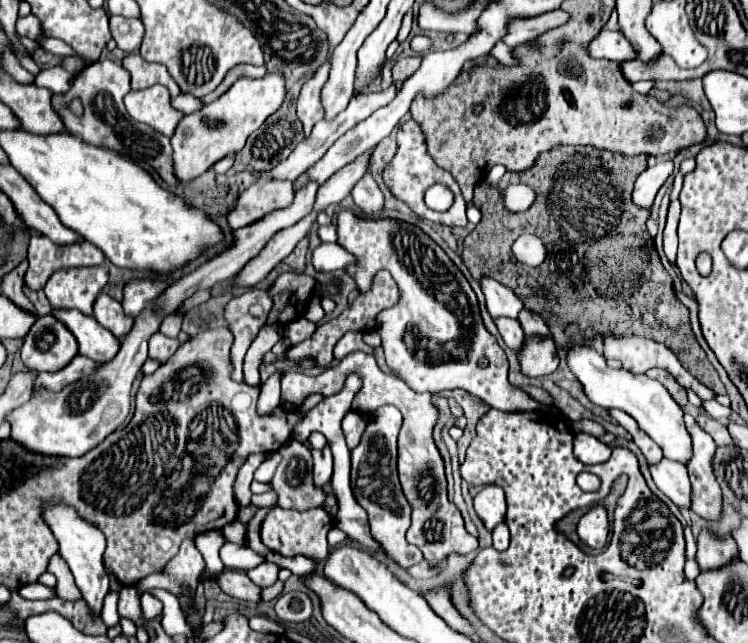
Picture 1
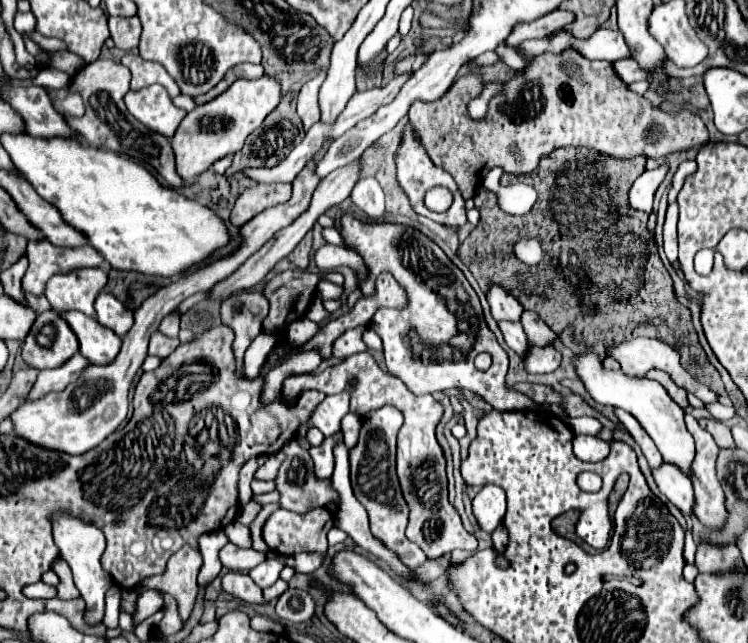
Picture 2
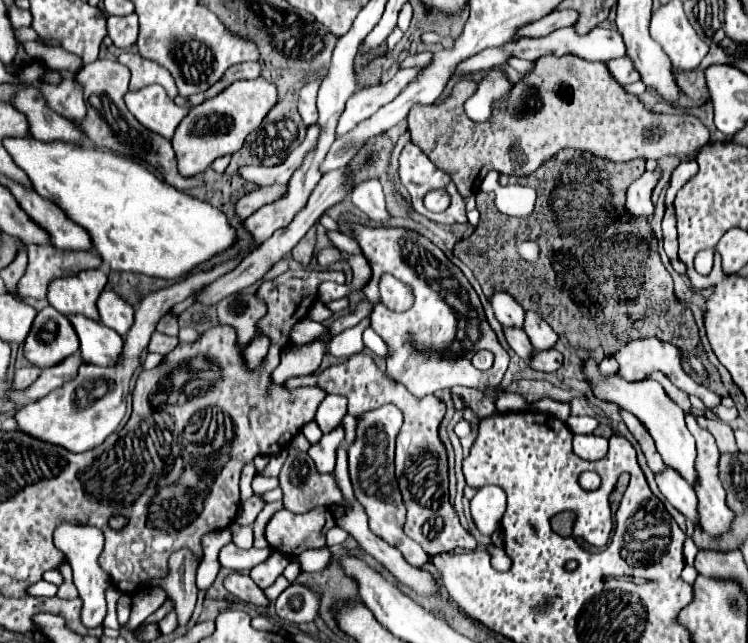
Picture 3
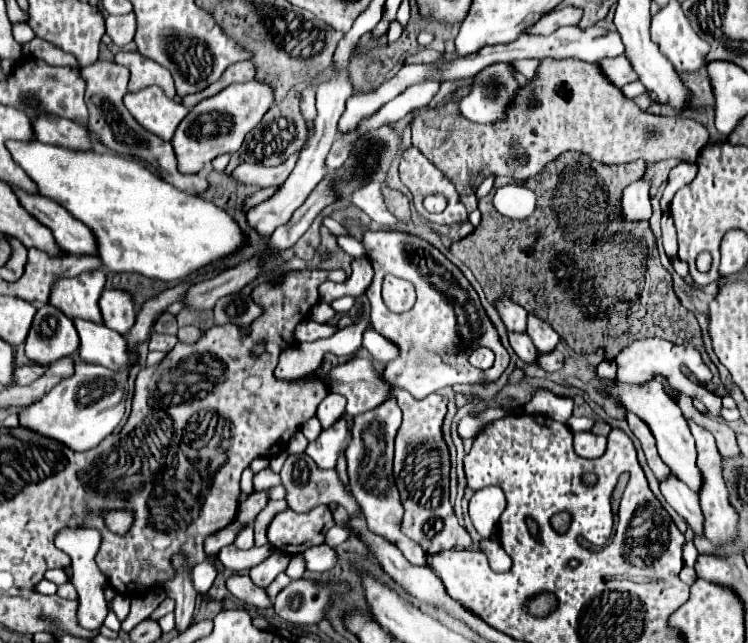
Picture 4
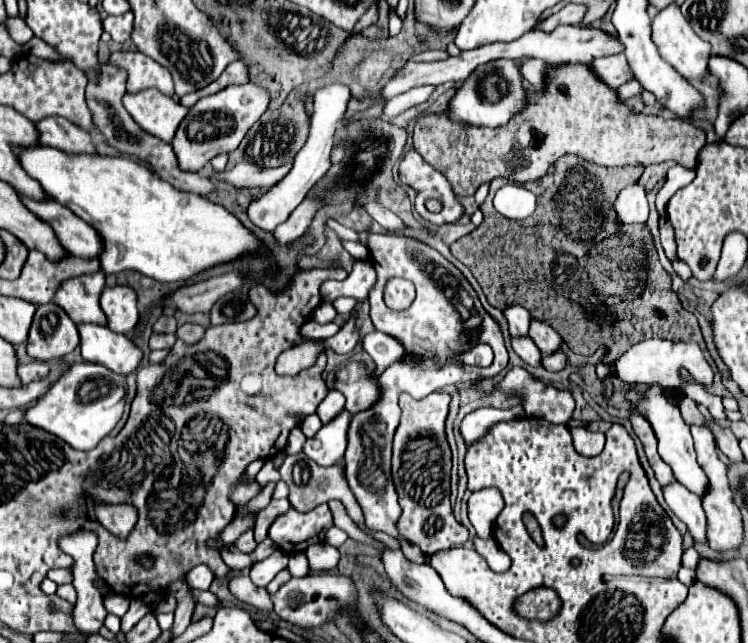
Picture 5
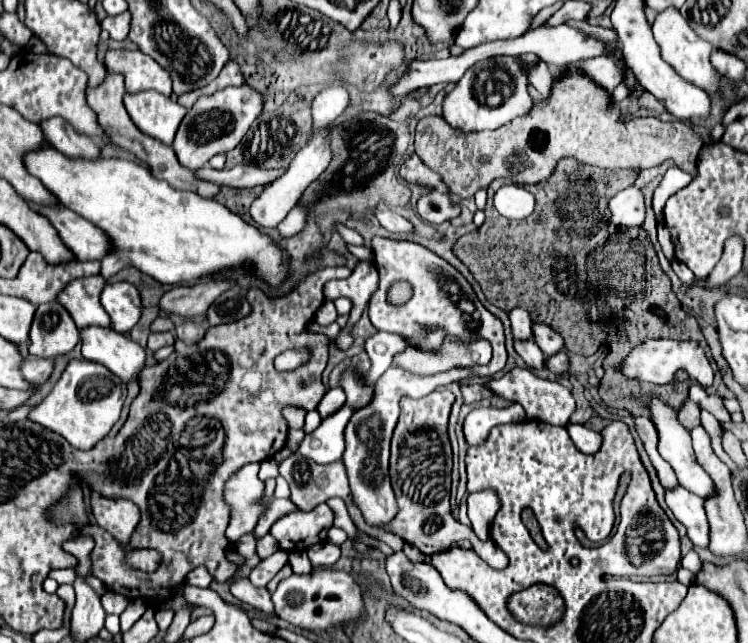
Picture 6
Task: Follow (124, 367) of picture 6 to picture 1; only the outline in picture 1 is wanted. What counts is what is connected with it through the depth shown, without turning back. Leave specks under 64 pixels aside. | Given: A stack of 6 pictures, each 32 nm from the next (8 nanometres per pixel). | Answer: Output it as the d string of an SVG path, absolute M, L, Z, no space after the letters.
M52 310L52 314L74 334L78 352L82 356L88 356L96 362L110 362L118 354L118 338L106 332L92 316L86 316L78 310Z

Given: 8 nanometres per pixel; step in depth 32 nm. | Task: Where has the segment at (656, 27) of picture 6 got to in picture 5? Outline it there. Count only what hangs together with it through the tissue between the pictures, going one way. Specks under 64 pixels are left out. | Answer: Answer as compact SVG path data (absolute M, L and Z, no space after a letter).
M676 4L666 6L664 10L660 10L654 20L652 20L652 40L658 46L662 58L666 62L670 62L674 66L674 70L678 74L682 74L684 78L696 78L702 80L704 74L708 74L708 58L710 58L710 44L706 40L702 40L692 26L688 24L688 20L684 18L684 14L680 12L680 8Z

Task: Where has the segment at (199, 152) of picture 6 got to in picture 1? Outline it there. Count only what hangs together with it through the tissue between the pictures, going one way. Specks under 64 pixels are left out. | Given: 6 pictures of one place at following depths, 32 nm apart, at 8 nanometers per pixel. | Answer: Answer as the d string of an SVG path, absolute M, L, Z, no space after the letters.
M274 72L266 74L260 80L240 78L232 88L222 94L212 104L206 104L204 110L184 116L176 126L172 136L174 148L174 176L178 182L190 182L202 176L210 166L222 160L228 154L236 154L244 148L248 136L258 130L268 116L272 116L286 98L286 80L284 74Z

